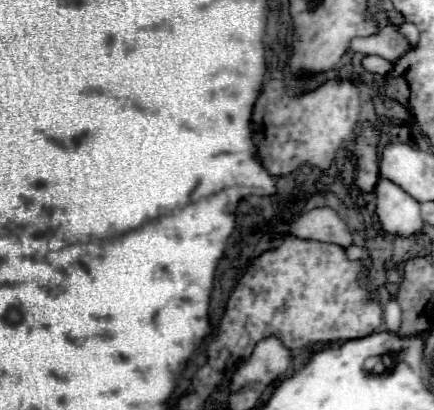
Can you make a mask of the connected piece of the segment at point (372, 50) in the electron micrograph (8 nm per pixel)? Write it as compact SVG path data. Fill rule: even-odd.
M387 23L379 33L371 37L357 37L351 43L351 51L379 55L391 63L395 63L401 55L405 55L409 47L411 47L409 39L399 33L399 27L395 23Z

